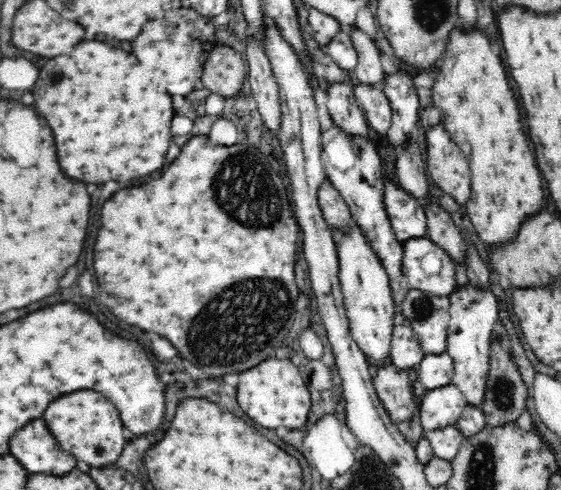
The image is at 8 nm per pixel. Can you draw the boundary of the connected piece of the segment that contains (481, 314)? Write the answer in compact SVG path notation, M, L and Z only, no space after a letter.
M467 282L463 286L457 285L454 291L449 295L449 326L447 333L447 352L453 359L453 376L451 384L460 389L466 396L470 405L480 406L484 401L484 392L486 391L486 379L489 372L489 353L491 337L494 335L494 329L498 326L499 307L497 297L492 294L491 288L476 288L476 286Z

